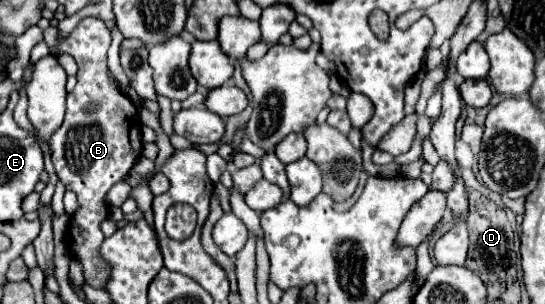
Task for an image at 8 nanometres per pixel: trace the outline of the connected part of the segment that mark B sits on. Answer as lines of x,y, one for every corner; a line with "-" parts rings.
88,16
80,20
74,32
60,44
56,44
56,28
50,26
44,30
44,40
50,46
50,54
70,54
78,64
78,84
66,96
66,118
50,136
48,144
60,182
66,186
66,190
72,190
80,202
80,208
70,218
66,234
68,250
80,258
86,282
94,288
104,288
104,280
108,280
108,264
100,262
96,256
104,240
100,222
108,216
104,196
116,182
126,178
142,154
140,116
132,100
112,84
106,64
110,30
100,18

